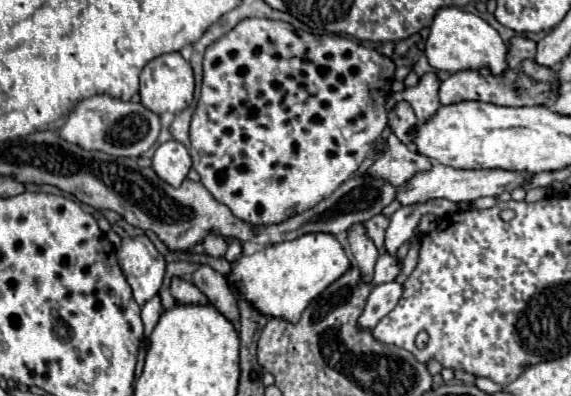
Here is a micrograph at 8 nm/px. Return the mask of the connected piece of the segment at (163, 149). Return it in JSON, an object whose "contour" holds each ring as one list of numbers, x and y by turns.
{"contour":[[169,140,155,150,153,170,163,182,179,186,187,178,187,172,191,170,191,156,183,144]]}

